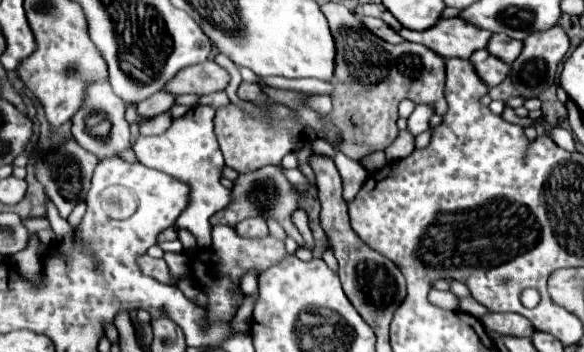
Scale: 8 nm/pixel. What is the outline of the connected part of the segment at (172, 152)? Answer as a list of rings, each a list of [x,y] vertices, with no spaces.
[[[195,106],[187,110],[181,118],[175,118],[171,128],[159,136],[139,136],[133,144],[137,160],[143,166],[161,170],[179,182],[189,186],[189,204],[179,214],[175,226],[177,230],[185,228],[197,238],[199,250],[211,248],[211,224],[209,218],[229,204],[229,190],[221,186],[221,168],[223,168],[223,154],[219,150],[215,132],[213,132],[213,118],[215,110],[211,106]]]

